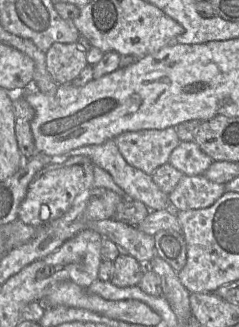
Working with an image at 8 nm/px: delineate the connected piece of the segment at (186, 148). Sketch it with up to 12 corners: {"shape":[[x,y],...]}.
{"shape":[[180,141],[168,163],[201,175],[213,163],[195,141]]}

